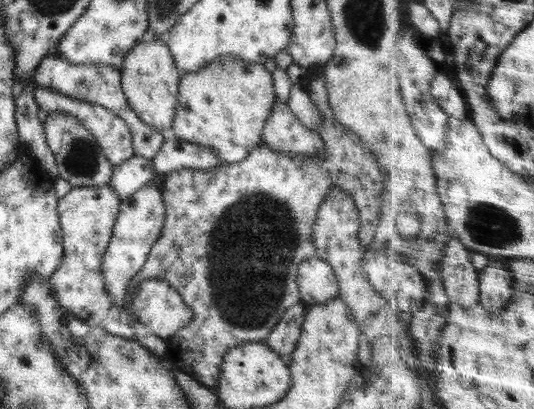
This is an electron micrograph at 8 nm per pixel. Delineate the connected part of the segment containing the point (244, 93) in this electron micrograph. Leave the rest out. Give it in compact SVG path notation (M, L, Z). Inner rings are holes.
M219 55L199 71L183 73L179 80L177 105L170 127L170 134L177 140L201 144L226 164L241 162L259 146L265 122L276 100L272 72L267 70L264 63Z

